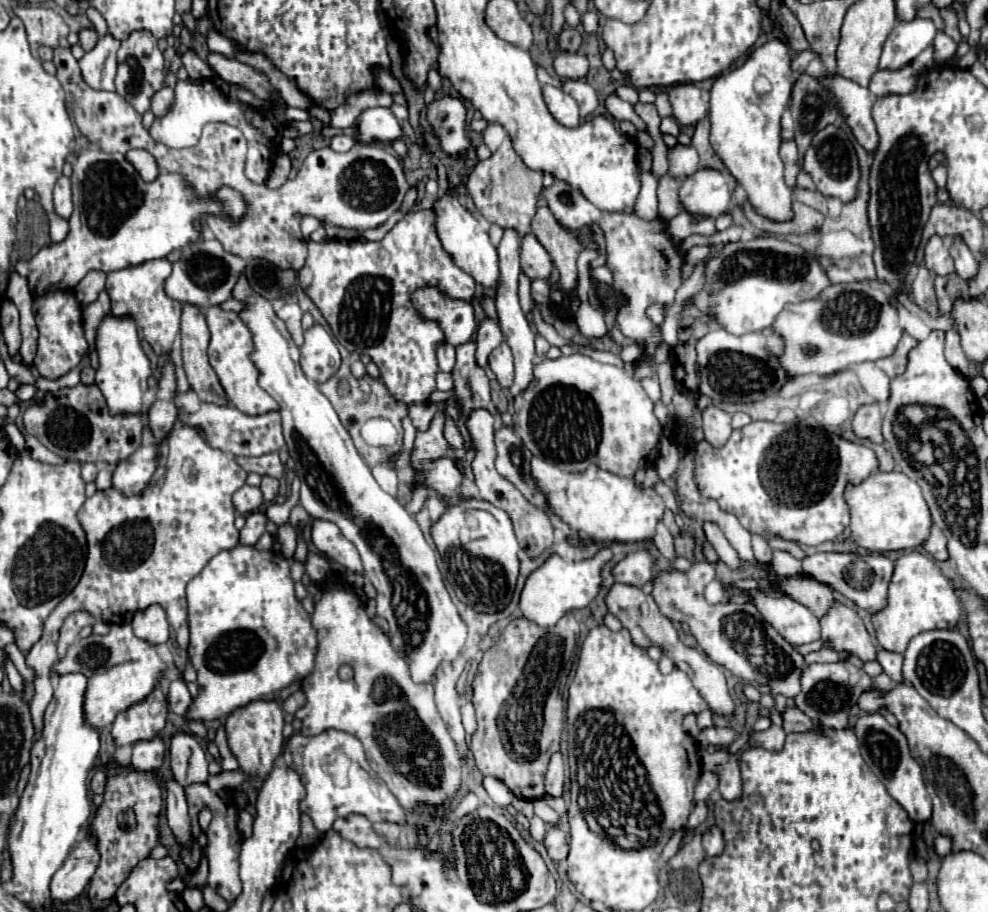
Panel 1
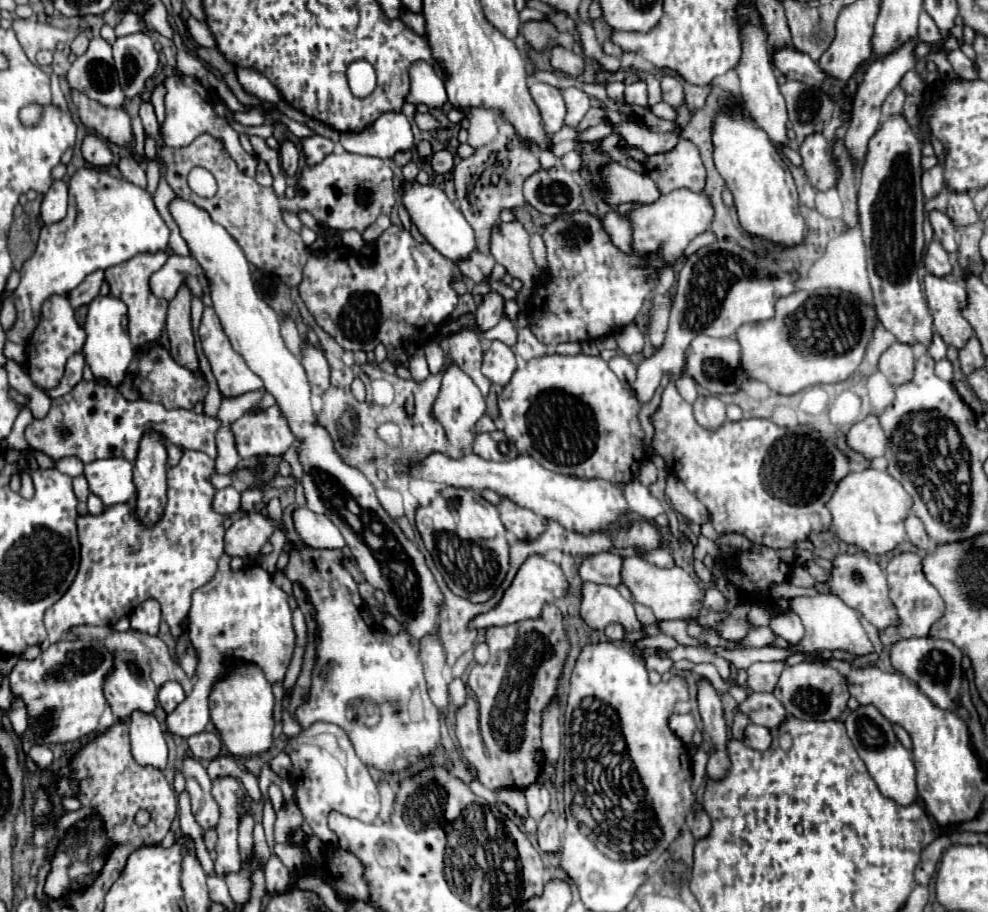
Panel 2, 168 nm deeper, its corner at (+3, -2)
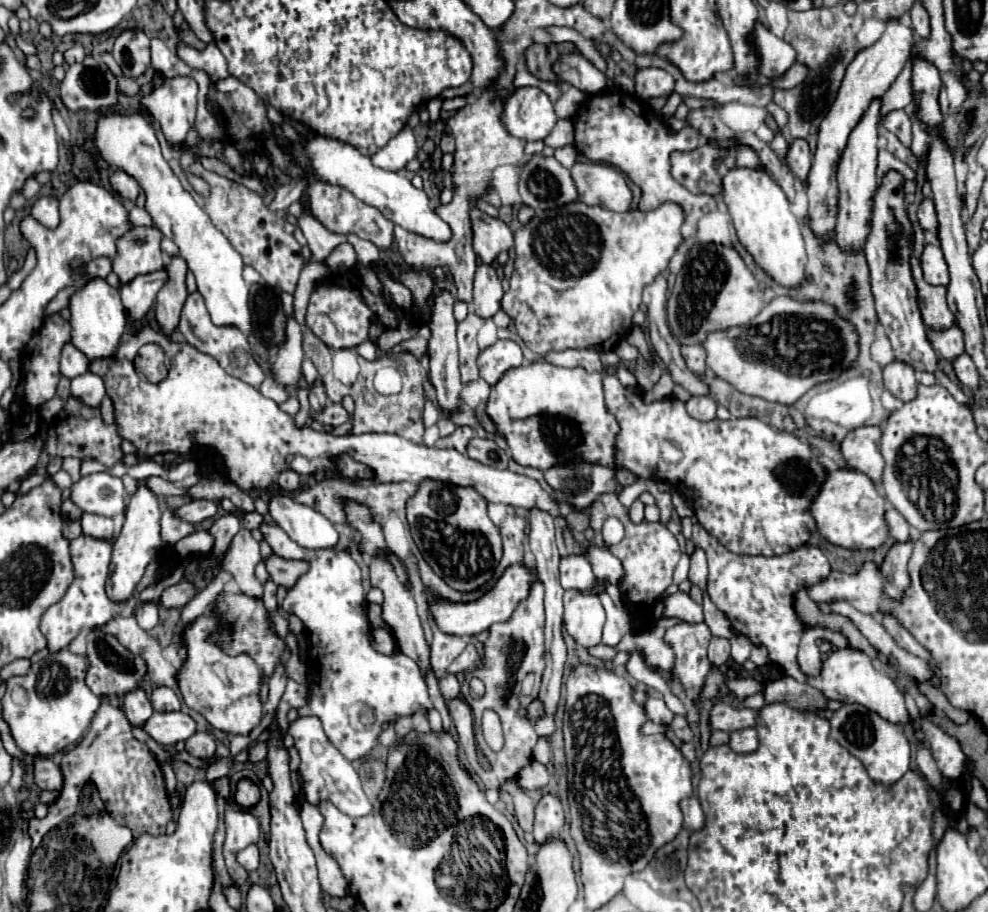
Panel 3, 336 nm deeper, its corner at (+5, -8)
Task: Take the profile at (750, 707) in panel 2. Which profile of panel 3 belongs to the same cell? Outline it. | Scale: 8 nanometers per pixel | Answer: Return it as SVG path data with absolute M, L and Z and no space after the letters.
M717 702L711 708L711 728L735 732L743 728L753 728L757 724L759 710L755 708L737 708L727 702Z

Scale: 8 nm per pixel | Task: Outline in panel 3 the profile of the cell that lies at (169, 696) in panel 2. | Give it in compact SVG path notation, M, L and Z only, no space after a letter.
M155 688L151 694L151 704L155 708L155 712L173 712L181 708L181 702L177 698L177 694L171 688Z

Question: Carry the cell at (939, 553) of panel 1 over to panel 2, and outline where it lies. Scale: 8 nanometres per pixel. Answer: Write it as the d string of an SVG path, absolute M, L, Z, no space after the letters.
M909 514L905 518L905 532L907 532L907 538L913 546L921 548L921 550L927 550L929 548L929 536L925 532L925 526L921 524L921 520L917 520L917 516Z

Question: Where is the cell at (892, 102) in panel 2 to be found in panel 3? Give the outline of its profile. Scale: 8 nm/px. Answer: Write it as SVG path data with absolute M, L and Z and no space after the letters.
M891 110L891 114L883 118L883 128L897 134L905 146L911 144L911 120L905 110Z

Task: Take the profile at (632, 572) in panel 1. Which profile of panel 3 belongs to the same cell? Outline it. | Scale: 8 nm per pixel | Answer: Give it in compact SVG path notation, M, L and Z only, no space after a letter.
M567 556L561 558L561 586L575 588L575 590L591 590L597 586L597 578L591 570L591 564L587 562L585 556Z

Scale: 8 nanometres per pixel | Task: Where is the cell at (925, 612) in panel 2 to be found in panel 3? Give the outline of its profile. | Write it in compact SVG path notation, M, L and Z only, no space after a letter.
M913 542L895 544L887 552L881 564L881 574L885 580L885 594L891 600L903 598L903 590L911 584L911 578L907 574L907 562L911 558L911 552L913 552Z

